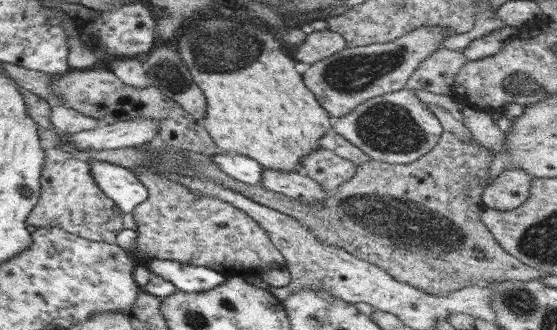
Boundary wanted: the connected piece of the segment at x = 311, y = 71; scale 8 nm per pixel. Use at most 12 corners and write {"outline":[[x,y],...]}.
{"outline":[[449,29],[396,40],[303,66],[320,105],[338,119],[404,88]]}

